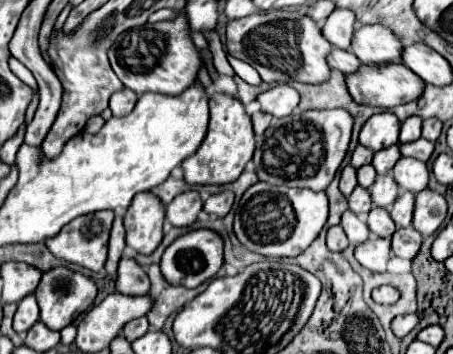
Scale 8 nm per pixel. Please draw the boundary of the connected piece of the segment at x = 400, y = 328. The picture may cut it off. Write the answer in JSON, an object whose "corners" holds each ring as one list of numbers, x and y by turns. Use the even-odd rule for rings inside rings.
{"corners":[[413,313,413,315,399,315,399,317,393,319,391,329,393,329,393,333,397,337,405,337,409,331,413,331,417,327,417,323,419,323,419,315,417,313]]}

